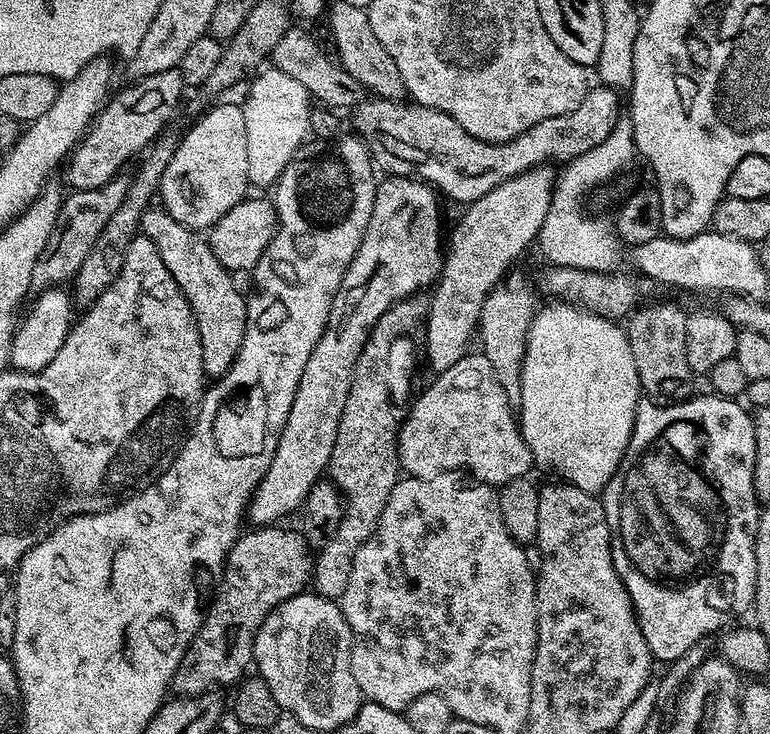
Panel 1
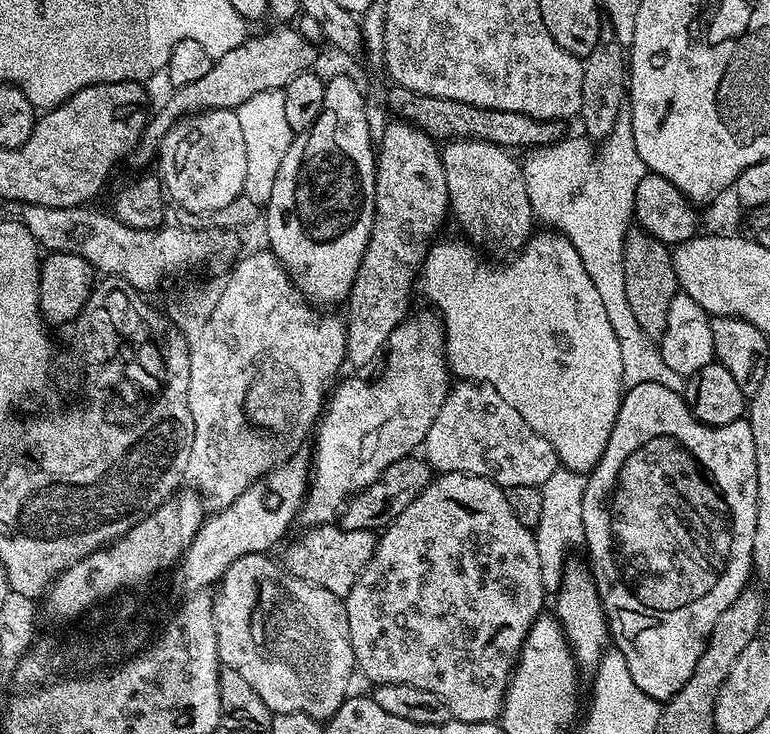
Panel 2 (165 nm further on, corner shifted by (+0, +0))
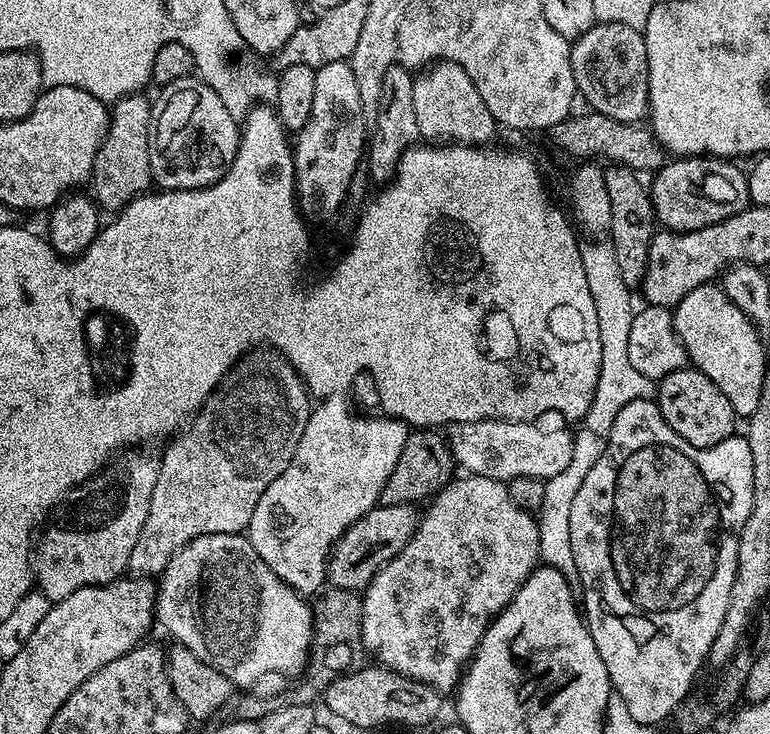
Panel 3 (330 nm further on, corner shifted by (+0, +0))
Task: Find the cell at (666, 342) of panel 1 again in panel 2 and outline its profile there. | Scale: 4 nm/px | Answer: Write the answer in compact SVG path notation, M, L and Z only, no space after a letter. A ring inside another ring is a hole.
M638 226L628 229L624 239L624 265L626 266L626 298L630 298L630 310L634 310L634 319L638 326L654 342L659 341L666 330L666 318L670 314L670 298L678 291L674 266L672 265L672 248L658 242L646 230Z

